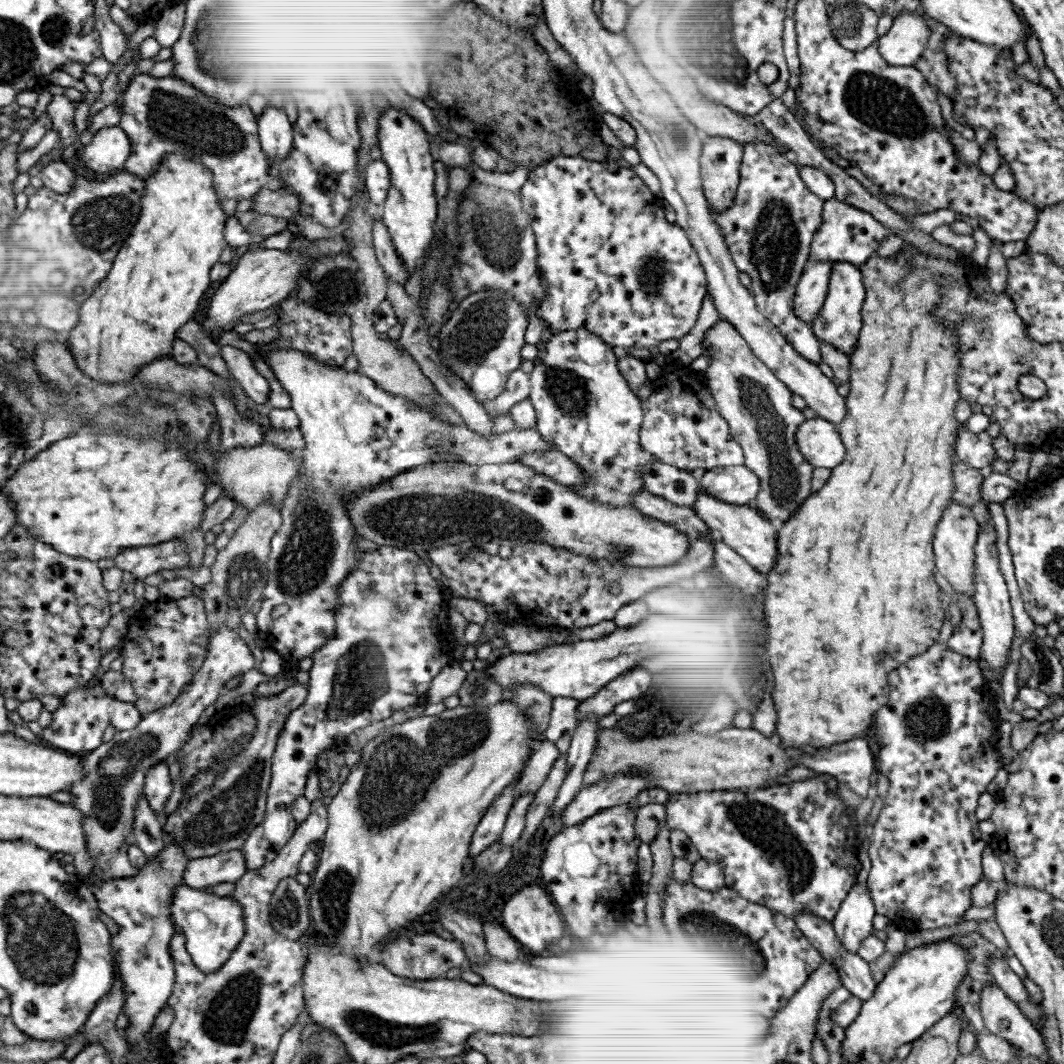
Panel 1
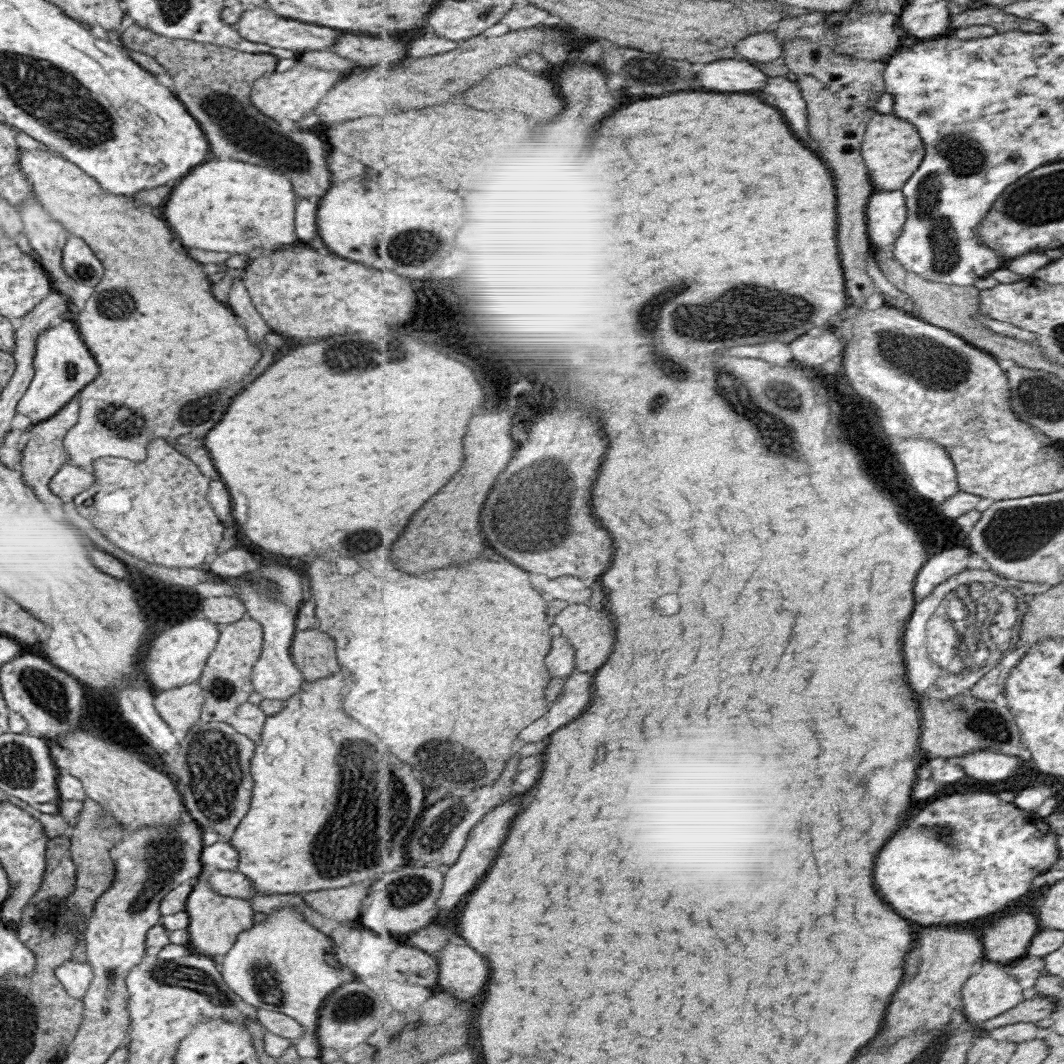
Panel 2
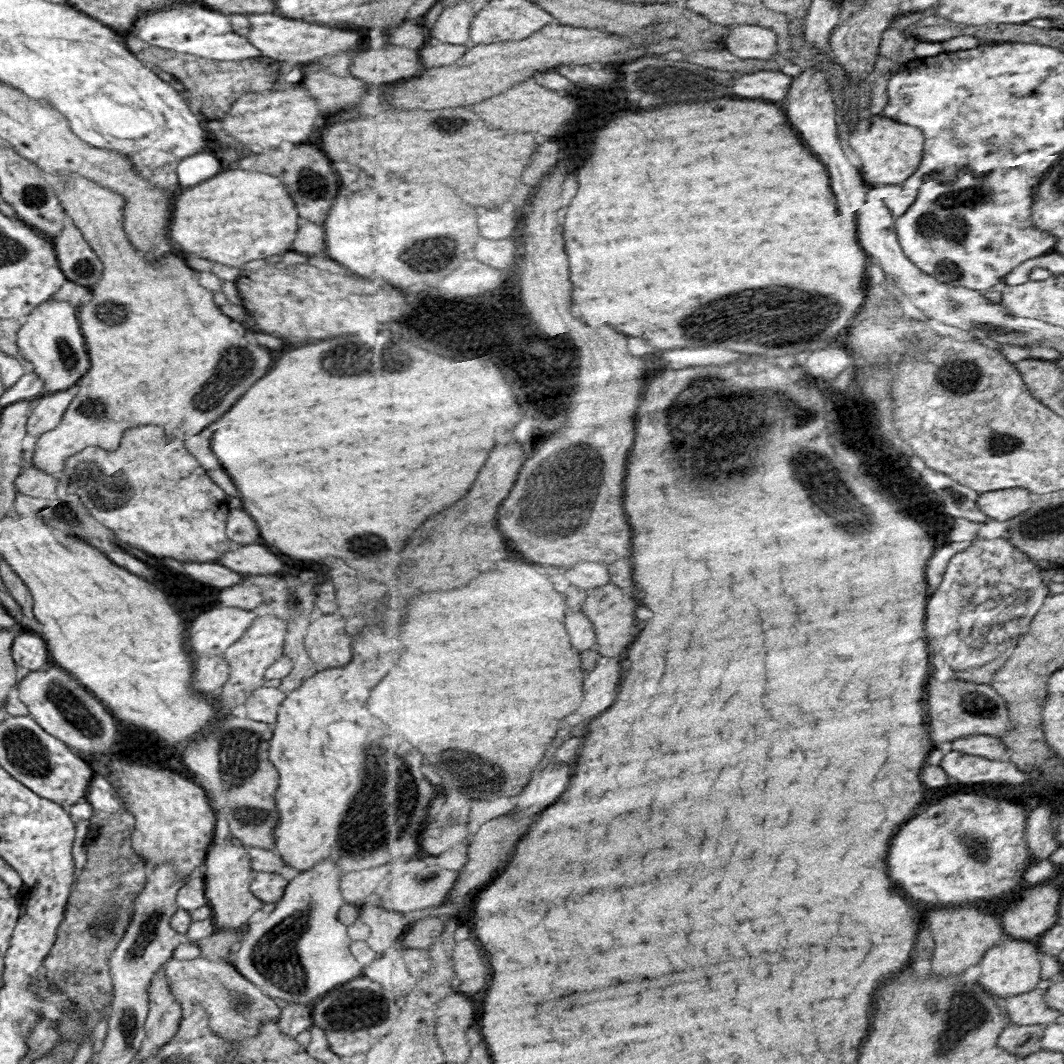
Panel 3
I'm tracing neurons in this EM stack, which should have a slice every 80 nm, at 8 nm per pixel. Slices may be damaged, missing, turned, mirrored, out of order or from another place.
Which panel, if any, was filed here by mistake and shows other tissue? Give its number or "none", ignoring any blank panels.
1

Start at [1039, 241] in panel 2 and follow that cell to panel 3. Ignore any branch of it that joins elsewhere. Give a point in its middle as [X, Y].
[1059, 200]

